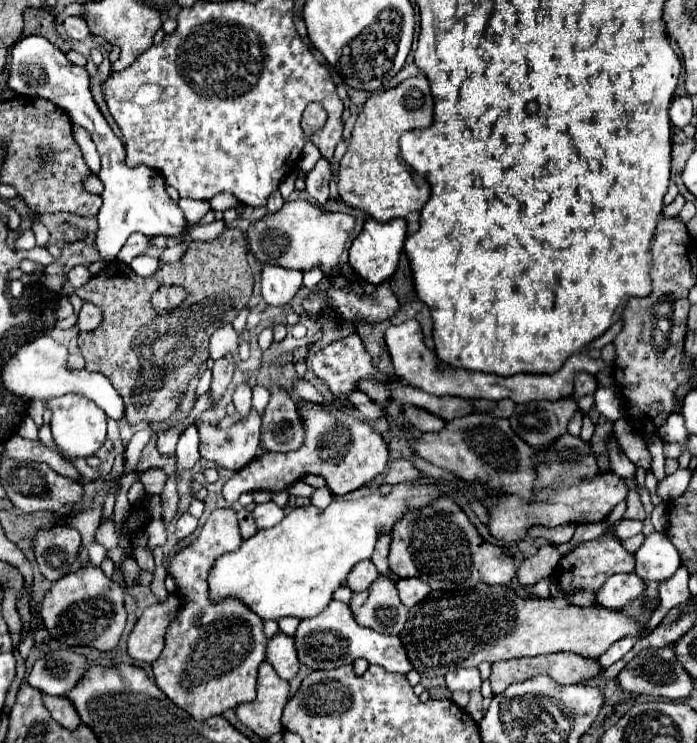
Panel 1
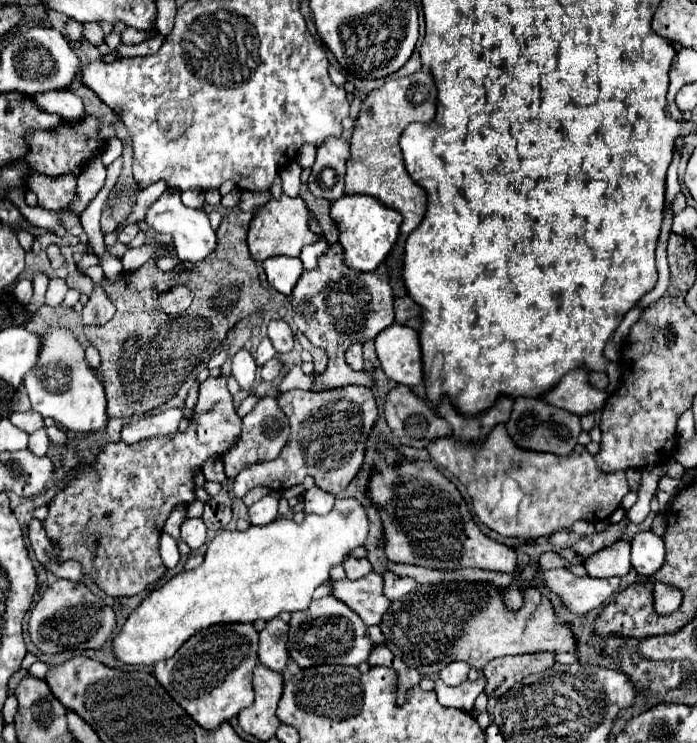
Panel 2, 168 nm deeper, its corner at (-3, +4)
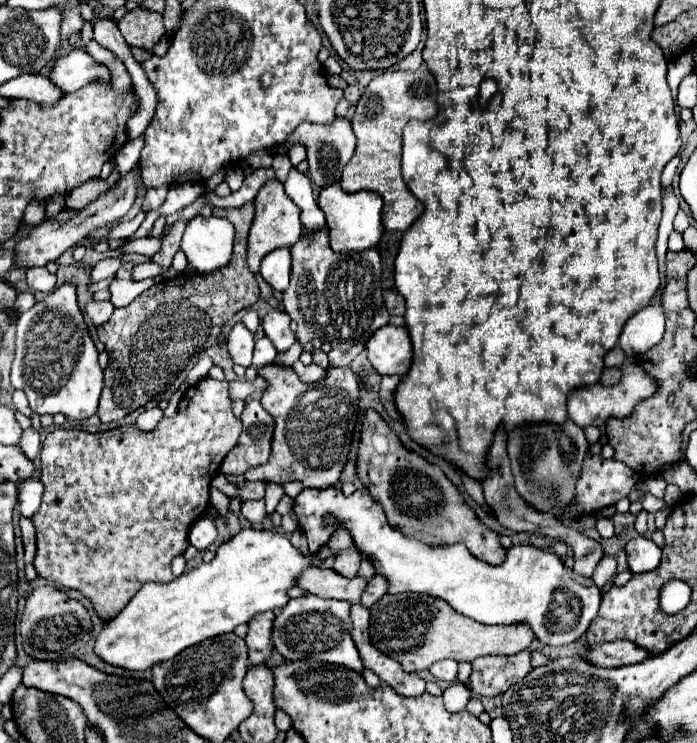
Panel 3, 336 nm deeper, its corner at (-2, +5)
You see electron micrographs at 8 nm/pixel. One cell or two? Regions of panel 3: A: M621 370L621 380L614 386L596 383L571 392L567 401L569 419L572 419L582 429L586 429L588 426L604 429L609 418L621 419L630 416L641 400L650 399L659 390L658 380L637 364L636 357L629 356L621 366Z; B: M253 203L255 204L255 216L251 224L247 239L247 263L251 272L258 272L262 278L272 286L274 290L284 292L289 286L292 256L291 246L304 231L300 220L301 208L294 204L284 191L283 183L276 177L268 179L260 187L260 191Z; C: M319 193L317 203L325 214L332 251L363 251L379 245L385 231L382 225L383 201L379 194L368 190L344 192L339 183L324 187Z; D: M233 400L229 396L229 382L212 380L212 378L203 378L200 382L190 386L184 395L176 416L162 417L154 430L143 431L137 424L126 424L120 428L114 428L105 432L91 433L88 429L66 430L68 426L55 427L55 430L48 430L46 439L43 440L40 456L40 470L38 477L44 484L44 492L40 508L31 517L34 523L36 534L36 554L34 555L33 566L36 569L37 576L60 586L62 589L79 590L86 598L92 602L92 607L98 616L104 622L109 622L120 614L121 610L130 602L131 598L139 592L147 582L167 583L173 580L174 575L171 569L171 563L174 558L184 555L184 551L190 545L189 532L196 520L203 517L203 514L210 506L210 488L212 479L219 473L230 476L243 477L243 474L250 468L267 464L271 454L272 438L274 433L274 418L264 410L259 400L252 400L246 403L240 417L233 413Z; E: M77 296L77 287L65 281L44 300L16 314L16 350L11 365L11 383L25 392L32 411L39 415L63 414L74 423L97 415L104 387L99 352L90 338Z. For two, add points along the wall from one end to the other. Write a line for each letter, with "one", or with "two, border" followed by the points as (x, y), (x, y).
A: one
B: two, border (289, 249), (287, 247), (272, 249), (261, 260), (259, 268)
C: one
D: two, border (239, 417), (241, 432), (235, 445), (223, 458), (218, 468), (219, 472)
E: one

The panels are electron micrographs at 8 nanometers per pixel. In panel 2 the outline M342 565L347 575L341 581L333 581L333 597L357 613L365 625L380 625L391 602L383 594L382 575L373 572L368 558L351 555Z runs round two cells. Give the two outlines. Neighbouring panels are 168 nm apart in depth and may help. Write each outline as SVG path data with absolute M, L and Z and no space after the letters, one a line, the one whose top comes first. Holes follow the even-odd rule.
M351 555L345 559L342 565L347 574L346 579L361 579L361 577L373 572L373 567L371 567L368 558L358 558Z
M372 572L361 579L333 581L333 597L345 603L359 615L367 626L380 625L390 607L388 597L383 594L384 580L381 574Z

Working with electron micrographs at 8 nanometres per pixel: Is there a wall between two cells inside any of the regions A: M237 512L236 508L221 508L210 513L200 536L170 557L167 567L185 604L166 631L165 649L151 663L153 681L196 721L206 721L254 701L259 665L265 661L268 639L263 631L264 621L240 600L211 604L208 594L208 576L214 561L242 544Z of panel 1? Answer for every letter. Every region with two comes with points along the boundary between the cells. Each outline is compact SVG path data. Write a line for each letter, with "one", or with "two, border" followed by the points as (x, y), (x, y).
A: one

